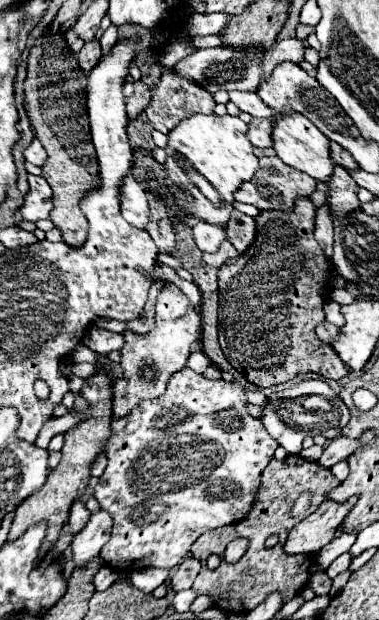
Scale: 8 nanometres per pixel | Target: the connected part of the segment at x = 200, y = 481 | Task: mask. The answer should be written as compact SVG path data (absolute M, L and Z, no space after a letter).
M181 369L177 371L169 383L167 383L167 391L157 397L157 399L147 399L147 401L141 401L129 415L127 415L127 425L123 431L111 435L107 439L107 445L105 445L105 453L107 453L107 469L105 473L99 477L95 489L93 489L93 497L99 501L101 509L105 509L111 519L113 519L113 531L111 531L111 539L103 545L99 557L105 561L105 565L113 567L115 571L137 571L137 569L145 569L145 567L161 567L161 569L171 569L175 565L179 565L183 561L183 557L189 553L191 545L195 543L195 539L205 533L205 531L211 531L211 529L217 529L217 527L223 527L223 525L229 525L229 523L235 523L239 519L243 519L249 511L251 511L251 505L255 501L255 489L259 489L259 481L261 481L261 471L265 469L265 465L269 463L269 459L273 457L275 449L279 447L279 443L263 429L261 421L247 415L245 413L245 395L243 395L243 387L233 381L233 383L227 383L223 379L219 381L209 381L205 379L203 375L191 371L191 369Z

